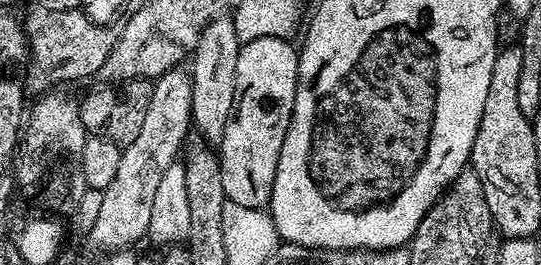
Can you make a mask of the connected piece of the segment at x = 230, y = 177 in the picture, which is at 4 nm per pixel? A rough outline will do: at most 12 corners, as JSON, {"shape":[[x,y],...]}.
{"shape":[[293,41],[239,45],[217,153],[227,202],[269,207],[297,83]]}

